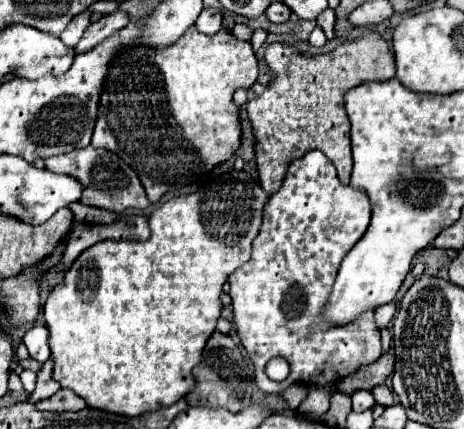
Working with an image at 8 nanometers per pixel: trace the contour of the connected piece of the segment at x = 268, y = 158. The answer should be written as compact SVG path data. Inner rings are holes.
M373 30L359 38L339 44L333 52L309 56L297 52L289 44L267 44L265 62L271 70L271 80L265 92L247 102L249 126L255 142L255 164L263 190L273 194L279 188L291 160L307 150L323 150L335 164L343 184L351 176L351 144L349 118L343 108L343 94L367 80L389 80L395 76L395 60L387 40Z

